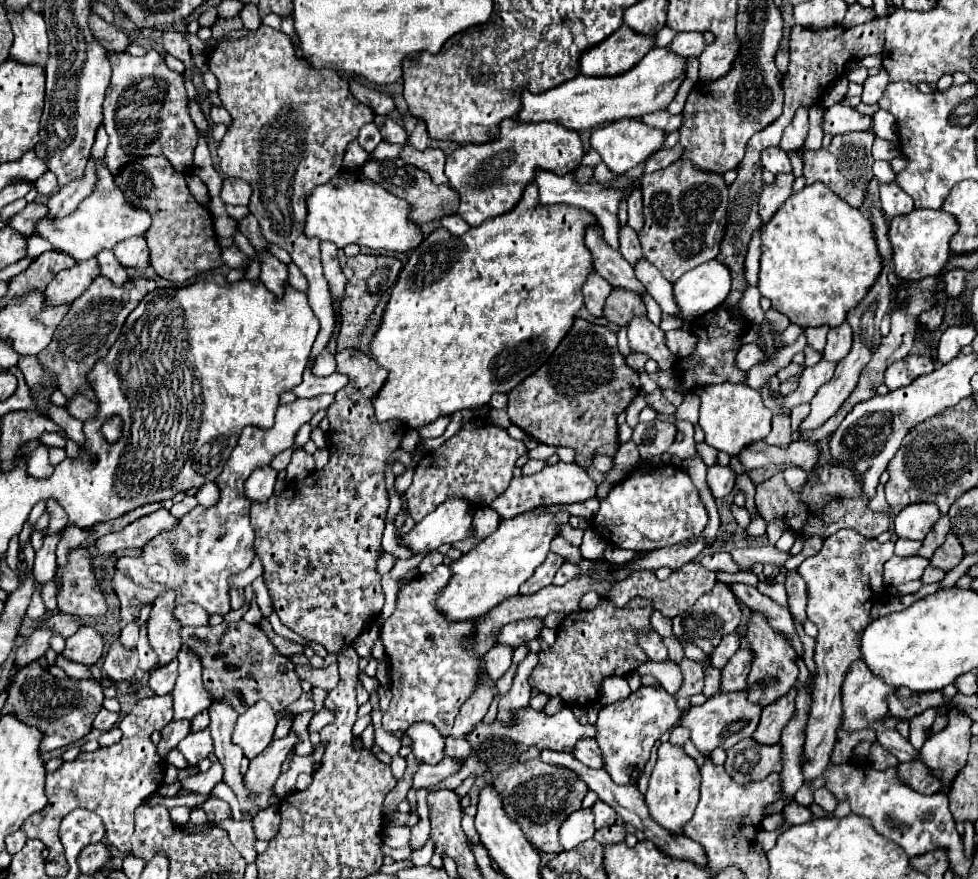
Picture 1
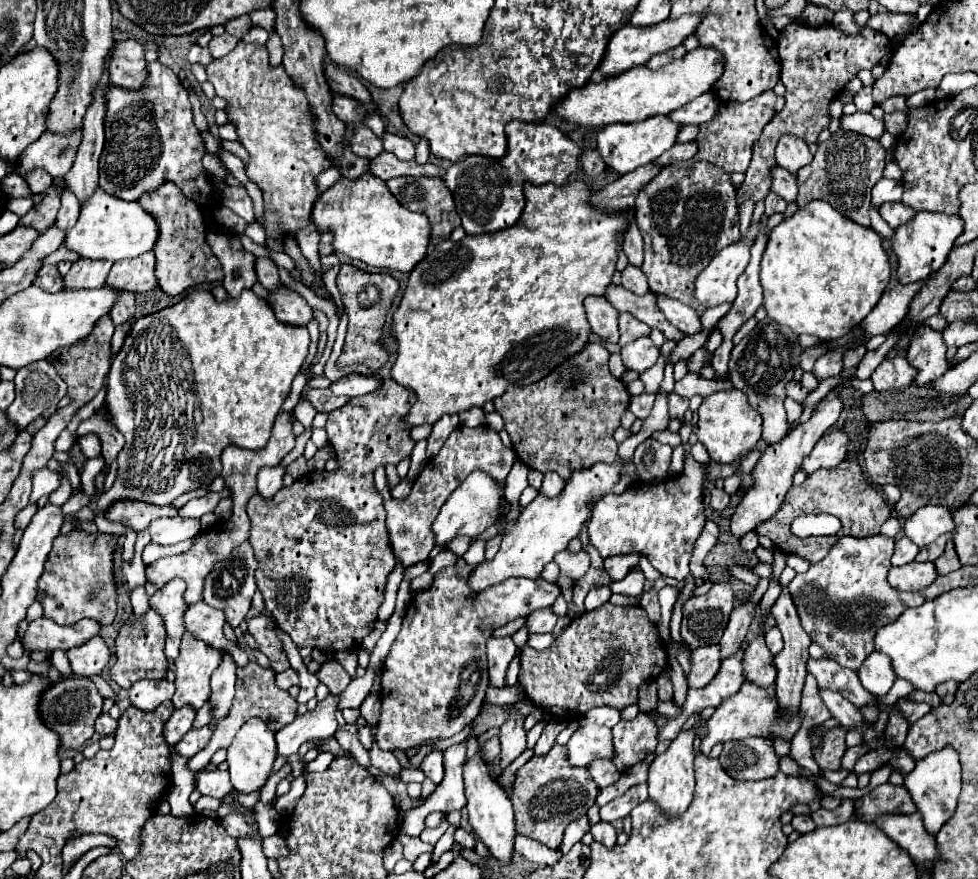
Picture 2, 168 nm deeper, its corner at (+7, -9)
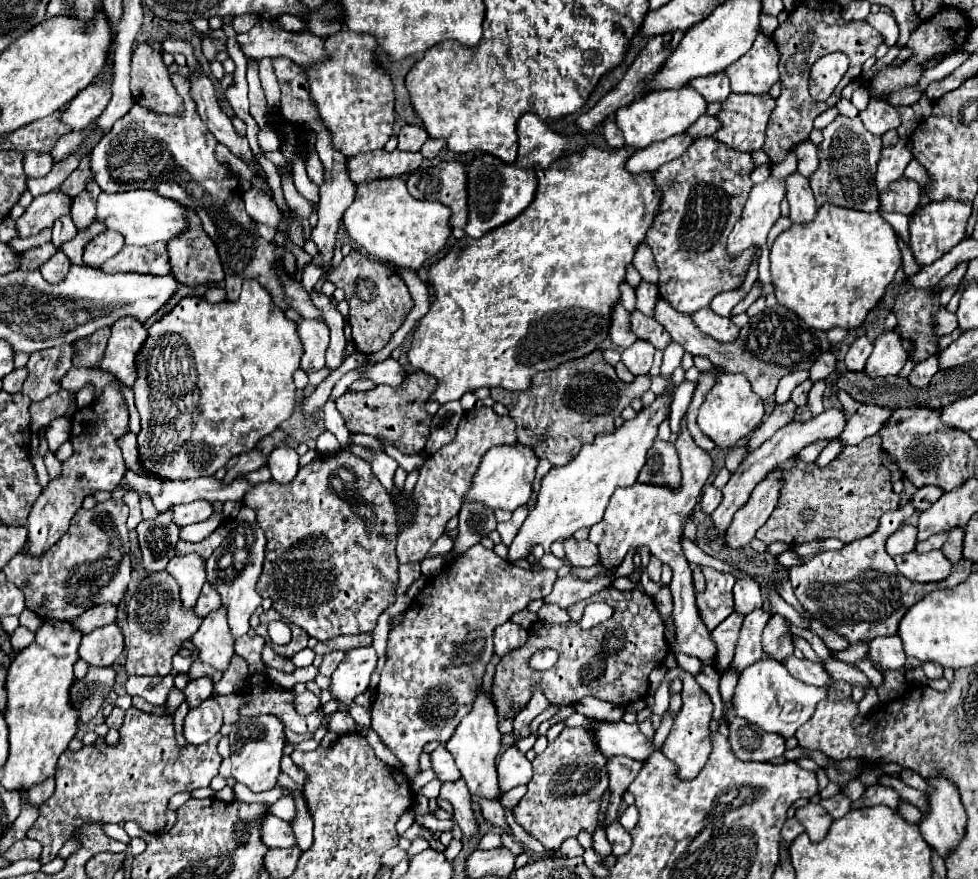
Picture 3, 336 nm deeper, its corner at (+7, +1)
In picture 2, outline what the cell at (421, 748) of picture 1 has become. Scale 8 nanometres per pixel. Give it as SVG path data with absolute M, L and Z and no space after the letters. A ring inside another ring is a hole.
M431 751L431 753L425 757L425 761L421 763L423 773L425 773L435 785L439 785L441 779L443 779L441 767L443 767L443 753L441 753L441 751Z

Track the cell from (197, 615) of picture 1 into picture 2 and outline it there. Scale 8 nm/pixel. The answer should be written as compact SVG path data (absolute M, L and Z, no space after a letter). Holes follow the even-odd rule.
M199 601L195 605L191 605L187 609L185 615L185 627L189 633L193 633L197 639L203 639L205 643L211 643L217 649L225 649L229 651L236 664L239 667L244 667L249 662L247 653L234 642L227 641L225 633L223 633L223 611L213 609L211 605Z

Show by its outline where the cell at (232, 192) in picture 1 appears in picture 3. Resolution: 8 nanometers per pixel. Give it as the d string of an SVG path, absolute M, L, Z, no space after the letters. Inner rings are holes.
M251 187L251 189L243 191L241 197L243 197L245 209L247 209L249 217L253 217L253 221L265 223L269 227L279 225L279 207L275 205L275 201L265 191Z

